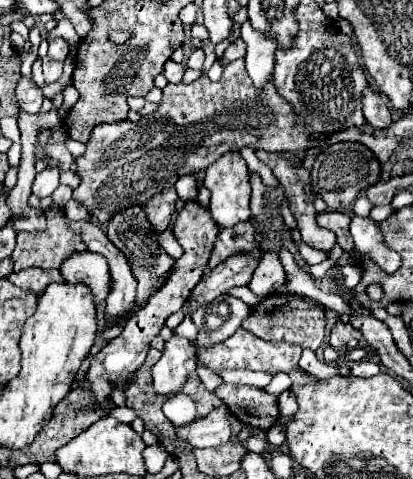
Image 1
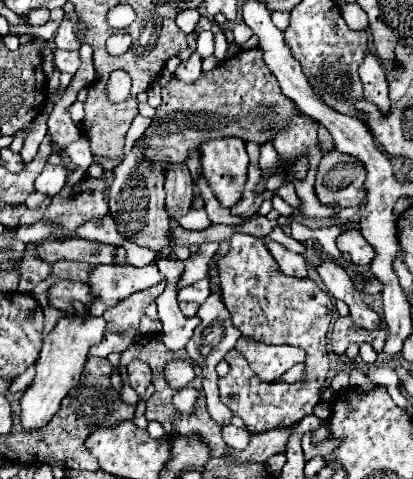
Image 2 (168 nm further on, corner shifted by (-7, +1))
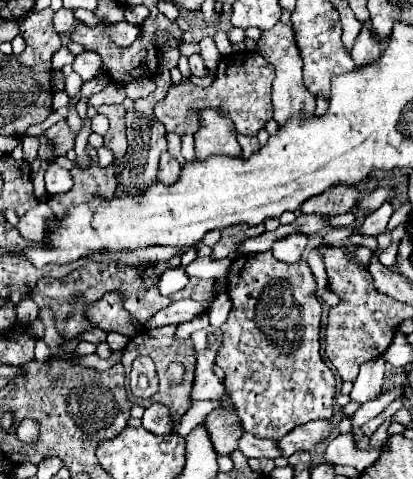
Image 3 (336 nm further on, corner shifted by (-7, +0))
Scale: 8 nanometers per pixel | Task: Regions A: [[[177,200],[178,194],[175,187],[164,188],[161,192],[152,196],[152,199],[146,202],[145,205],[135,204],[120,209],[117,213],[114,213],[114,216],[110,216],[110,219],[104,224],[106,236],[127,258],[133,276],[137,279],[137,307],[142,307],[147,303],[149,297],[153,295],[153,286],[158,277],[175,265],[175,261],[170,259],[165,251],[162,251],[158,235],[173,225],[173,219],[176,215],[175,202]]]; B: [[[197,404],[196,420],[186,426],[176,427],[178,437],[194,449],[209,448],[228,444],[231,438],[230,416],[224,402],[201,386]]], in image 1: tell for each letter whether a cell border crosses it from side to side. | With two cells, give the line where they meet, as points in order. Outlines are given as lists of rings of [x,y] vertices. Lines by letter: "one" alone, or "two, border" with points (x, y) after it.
A: two, border (144, 205), (148, 222), (157, 235)
B: two, border (223, 406), (213, 409), (206, 415), (196, 419)

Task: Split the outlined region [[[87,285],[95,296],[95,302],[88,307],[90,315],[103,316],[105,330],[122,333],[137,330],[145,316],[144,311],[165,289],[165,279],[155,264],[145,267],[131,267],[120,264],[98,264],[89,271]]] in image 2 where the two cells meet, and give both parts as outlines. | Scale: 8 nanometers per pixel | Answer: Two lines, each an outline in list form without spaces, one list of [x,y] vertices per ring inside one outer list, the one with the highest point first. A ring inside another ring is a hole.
[[[127,264],[93,266],[87,279],[87,285],[95,296],[95,302],[88,307],[90,315],[103,316],[107,309],[111,309],[132,293],[153,287],[161,280],[162,273],[155,264],[141,268]]]
[[[162,278],[155,286],[132,293],[111,309],[107,309],[103,314],[105,330],[116,333],[137,330],[145,316],[144,311],[164,289],[165,279]]]

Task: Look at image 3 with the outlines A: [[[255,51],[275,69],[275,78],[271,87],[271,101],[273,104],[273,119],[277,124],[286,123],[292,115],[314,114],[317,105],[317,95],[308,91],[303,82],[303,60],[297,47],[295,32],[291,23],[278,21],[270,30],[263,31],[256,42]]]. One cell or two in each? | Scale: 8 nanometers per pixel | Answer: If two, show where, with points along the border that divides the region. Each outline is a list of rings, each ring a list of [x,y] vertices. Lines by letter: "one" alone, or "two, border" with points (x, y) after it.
A: one

